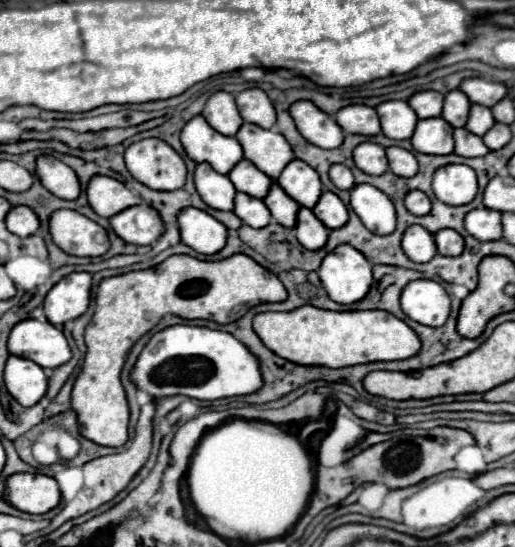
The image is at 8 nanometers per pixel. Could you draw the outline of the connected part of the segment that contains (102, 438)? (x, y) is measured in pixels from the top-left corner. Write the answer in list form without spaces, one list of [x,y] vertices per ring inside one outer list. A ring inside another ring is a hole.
[[[233,254],[233,256],[229,256],[225,260],[217,260],[217,262],[197,260],[191,256],[169,256],[165,262],[161,262],[155,268],[119,274],[119,276],[101,280],[97,298],[95,298],[95,314],[85,330],[87,354],[85,354],[83,370],[77,376],[77,382],[73,386],[73,396],[71,396],[73,410],[77,412],[77,418],[79,418],[81,436],[85,436],[101,446],[123,446],[127,442],[127,438],[129,438],[129,432],[127,432],[129,404],[127,404],[127,396],[125,396],[125,390],[121,384],[121,370],[123,370],[123,364],[125,364],[133,344],[143,334],[147,334],[165,314],[175,312],[175,316],[189,318],[189,320],[199,320],[199,318],[207,320],[211,316],[211,320],[215,320],[219,324],[229,324],[229,322],[235,322],[241,316],[245,316],[245,312],[249,308],[253,308],[261,302],[283,302],[283,300],[287,300],[287,290],[281,284],[281,280],[273,272],[265,270],[253,258],[249,258],[245,254]]]

